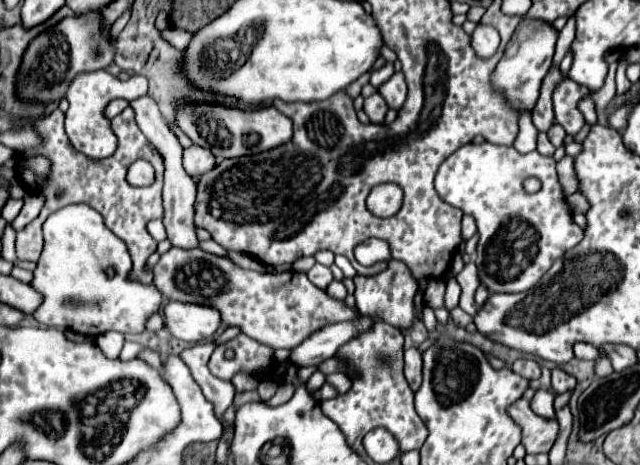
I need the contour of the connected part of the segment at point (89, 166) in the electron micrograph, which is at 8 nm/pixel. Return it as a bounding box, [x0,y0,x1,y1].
[16,107,164,283]

